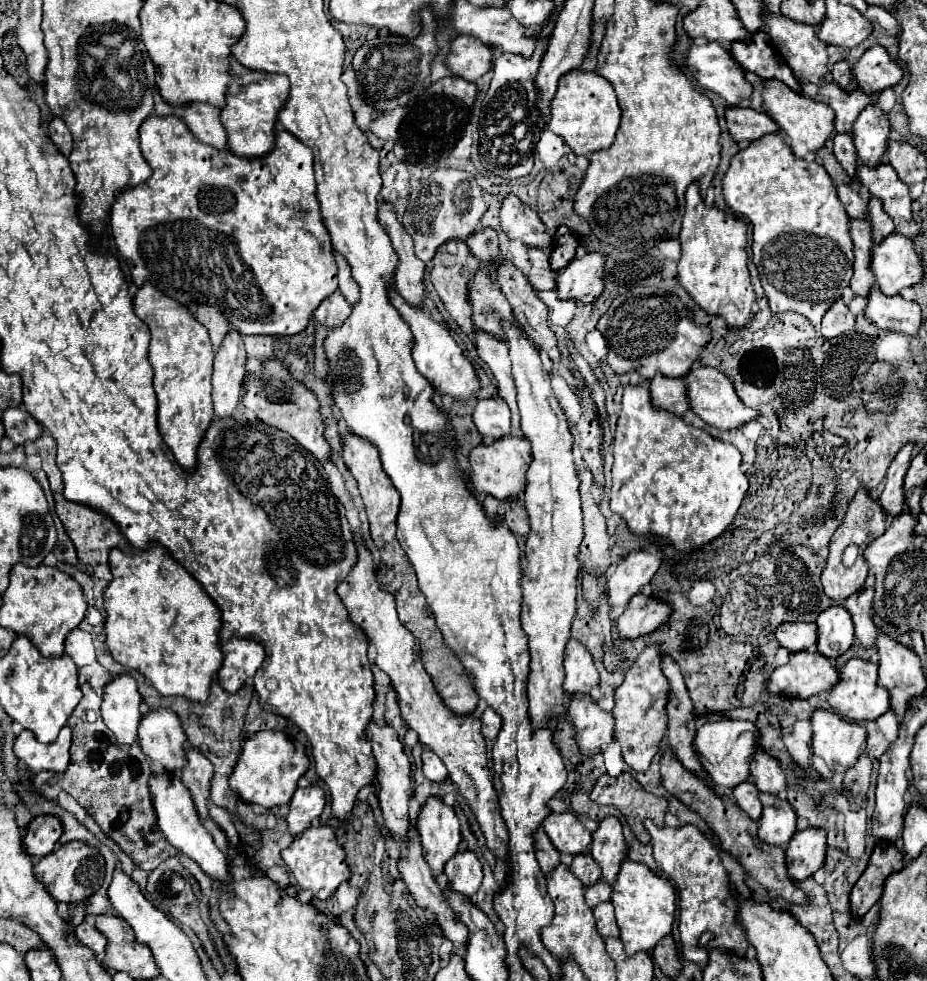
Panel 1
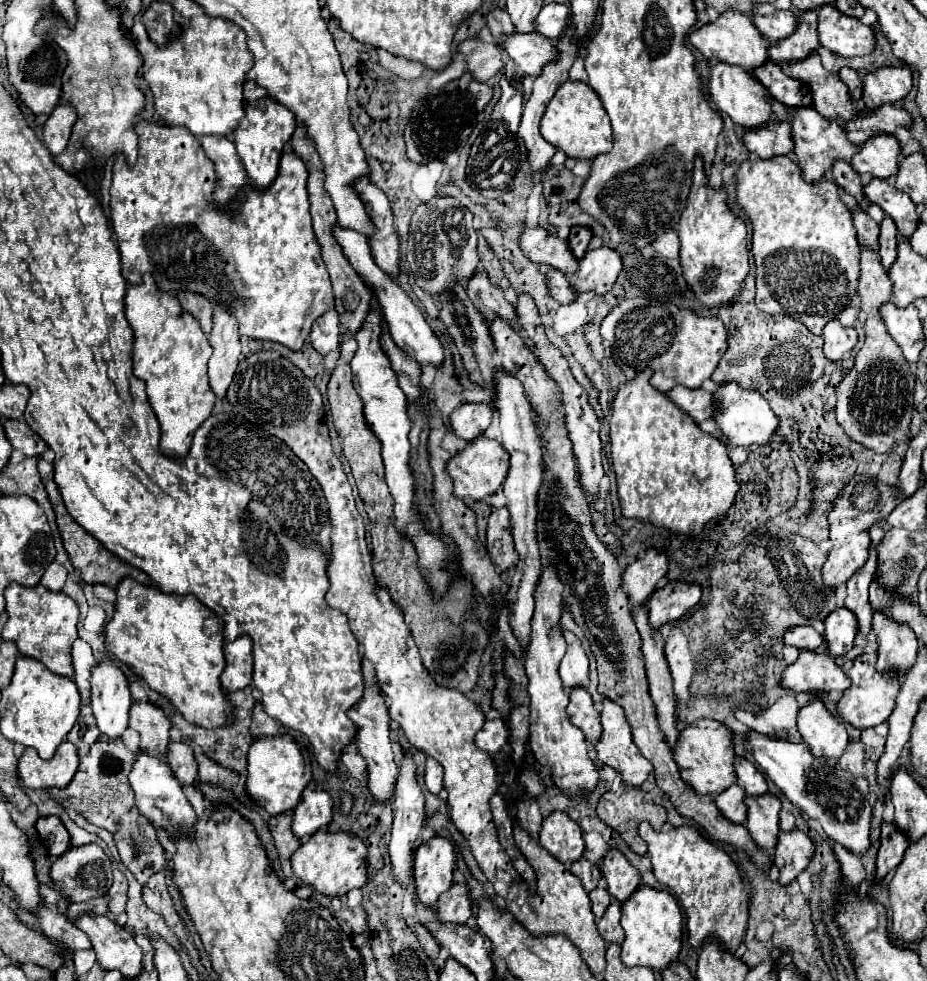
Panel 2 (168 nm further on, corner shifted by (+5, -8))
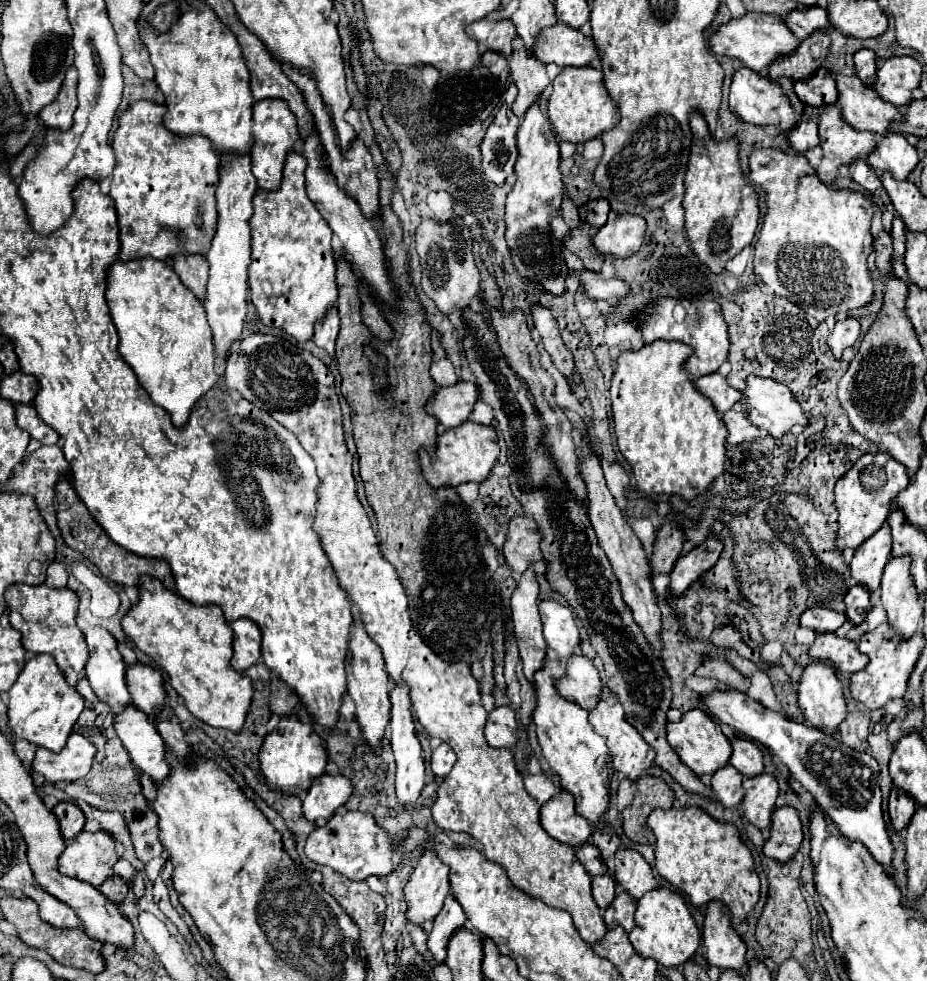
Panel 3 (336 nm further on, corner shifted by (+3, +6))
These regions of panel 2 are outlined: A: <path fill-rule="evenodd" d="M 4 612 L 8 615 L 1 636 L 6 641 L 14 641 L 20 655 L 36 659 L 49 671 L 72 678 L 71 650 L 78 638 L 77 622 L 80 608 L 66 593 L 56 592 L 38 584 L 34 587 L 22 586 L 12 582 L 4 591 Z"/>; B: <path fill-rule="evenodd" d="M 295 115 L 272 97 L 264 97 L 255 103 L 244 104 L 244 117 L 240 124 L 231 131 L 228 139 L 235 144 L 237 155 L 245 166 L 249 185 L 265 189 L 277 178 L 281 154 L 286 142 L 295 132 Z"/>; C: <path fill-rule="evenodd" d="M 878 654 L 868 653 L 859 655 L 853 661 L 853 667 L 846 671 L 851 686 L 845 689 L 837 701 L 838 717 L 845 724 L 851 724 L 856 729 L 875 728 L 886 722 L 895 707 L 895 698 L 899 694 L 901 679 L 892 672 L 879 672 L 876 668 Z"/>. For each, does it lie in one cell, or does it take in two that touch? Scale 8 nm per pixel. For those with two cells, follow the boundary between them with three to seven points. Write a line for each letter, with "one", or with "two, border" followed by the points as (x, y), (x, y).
A: one
B: one
C: one

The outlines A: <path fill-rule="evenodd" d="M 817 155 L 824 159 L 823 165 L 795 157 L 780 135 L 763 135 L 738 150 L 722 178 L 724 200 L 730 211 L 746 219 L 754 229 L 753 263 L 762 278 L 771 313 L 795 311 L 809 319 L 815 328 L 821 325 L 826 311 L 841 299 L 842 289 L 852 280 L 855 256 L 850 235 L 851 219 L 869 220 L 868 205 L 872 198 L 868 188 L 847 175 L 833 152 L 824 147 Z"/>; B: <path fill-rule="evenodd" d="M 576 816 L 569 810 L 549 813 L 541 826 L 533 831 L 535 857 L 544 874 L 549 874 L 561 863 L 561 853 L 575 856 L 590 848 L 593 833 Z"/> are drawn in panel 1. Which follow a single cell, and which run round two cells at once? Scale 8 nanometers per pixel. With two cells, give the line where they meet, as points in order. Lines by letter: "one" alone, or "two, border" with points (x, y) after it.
A: two, border (823, 165), (823, 168), (833, 180), (839, 200), (851, 218)
B: two, border (542, 825), (543, 831), (560, 853)

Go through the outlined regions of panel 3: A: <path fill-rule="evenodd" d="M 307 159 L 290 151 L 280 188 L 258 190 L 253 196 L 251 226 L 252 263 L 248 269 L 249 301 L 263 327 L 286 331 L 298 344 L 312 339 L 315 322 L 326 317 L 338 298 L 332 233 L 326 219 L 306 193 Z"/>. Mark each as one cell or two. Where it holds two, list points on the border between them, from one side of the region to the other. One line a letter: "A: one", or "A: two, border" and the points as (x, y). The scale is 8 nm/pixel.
A: one

